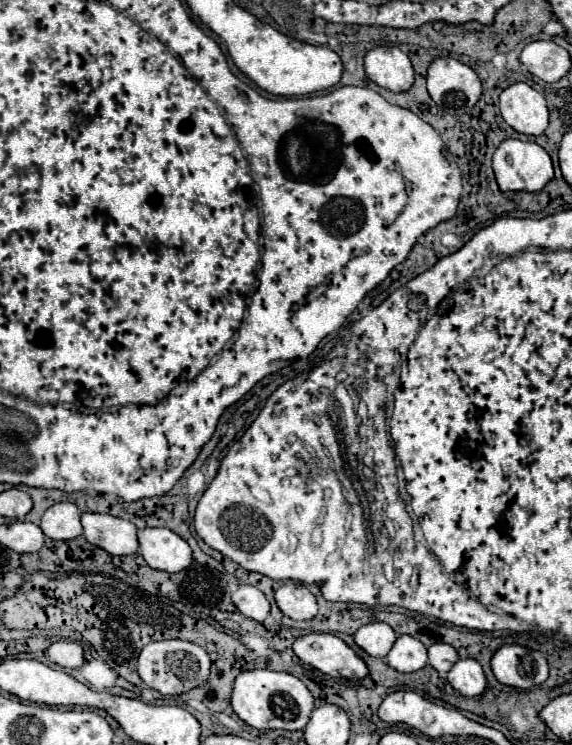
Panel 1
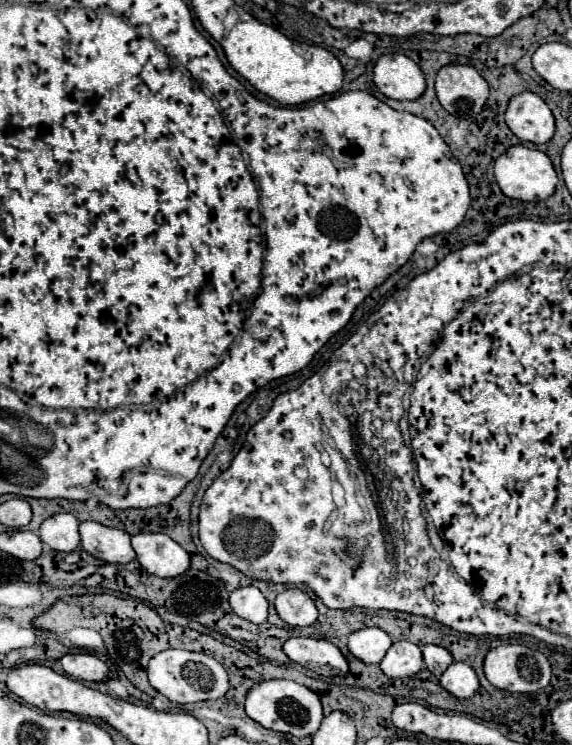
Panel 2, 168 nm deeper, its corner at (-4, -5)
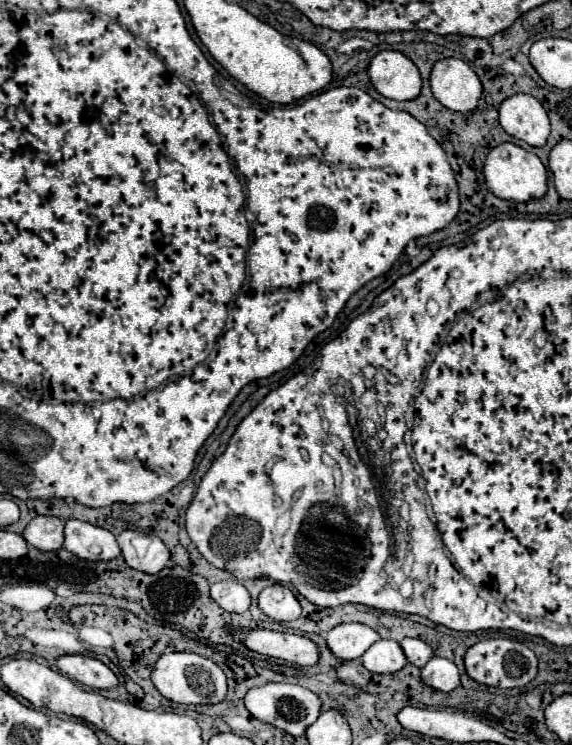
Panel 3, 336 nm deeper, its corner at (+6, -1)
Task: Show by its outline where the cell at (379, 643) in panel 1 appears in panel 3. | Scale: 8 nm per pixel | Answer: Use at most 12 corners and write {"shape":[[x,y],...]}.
{"shape":[[343,623],[325,635],[339,659],[359,659],[379,641],[363,623]]}

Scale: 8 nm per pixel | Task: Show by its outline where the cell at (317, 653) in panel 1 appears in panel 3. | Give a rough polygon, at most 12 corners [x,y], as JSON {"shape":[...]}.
{"shape":[[235,629],[251,651],[303,667],[317,665],[319,647],[303,635]]}

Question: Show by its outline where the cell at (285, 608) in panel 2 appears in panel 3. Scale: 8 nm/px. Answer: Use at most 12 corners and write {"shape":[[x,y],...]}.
{"shape":[[285,585],[265,587],[259,609],[289,623],[301,615],[297,597]]}

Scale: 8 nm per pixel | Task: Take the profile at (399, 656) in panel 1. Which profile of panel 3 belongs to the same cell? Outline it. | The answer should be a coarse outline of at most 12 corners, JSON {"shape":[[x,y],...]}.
{"shape":[[379,639],[361,657],[373,673],[397,673],[407,665],[401,645]]}

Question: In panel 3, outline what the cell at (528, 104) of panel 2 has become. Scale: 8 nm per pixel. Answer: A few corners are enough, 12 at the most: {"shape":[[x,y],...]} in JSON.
{"shape":[[517,93],[499,107],[499,123],[531,147],[549,137],[547,111]]}

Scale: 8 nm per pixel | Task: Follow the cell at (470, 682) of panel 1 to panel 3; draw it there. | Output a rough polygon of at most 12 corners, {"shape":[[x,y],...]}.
{"shape":[[429,659],[421,679],[433,689],[453,691],[461,683],[457,665]]}

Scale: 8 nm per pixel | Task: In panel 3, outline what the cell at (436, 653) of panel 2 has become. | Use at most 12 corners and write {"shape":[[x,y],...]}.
{"shape":[[403,639],[407,661],[419,669],[435,655],[421,639]]}

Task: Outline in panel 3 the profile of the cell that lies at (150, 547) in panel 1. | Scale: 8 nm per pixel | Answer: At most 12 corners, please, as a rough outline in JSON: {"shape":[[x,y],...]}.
{"shape":[[123,531],[123,559],[143,573],[159,573],[171,559],[157,535]]}

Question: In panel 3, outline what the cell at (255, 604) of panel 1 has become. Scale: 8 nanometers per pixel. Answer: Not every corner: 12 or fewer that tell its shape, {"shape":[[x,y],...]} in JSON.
{"shape":[[239,581],[211,585],[211,597],[229,613],[247,613],[249,591]]}

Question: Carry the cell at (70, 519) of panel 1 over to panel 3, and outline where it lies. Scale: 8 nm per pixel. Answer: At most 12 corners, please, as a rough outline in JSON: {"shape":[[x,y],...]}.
{"shape":[[35,517],[25,541],[41,551],[63,547],[59,517]]}

